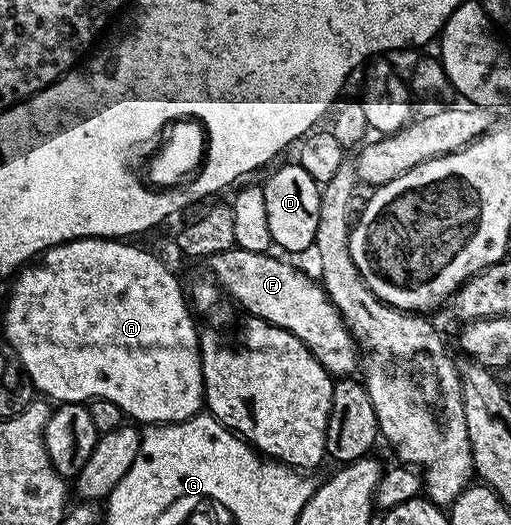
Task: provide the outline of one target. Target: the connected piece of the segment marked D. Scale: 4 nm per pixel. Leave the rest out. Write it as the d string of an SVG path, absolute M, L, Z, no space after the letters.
M297 163L282 165L267 181L261 182L264 204L268 214L268 231L283 254L302 253L309 250L316 239L316 227L320 227L320 195L322 190L316 179Z

